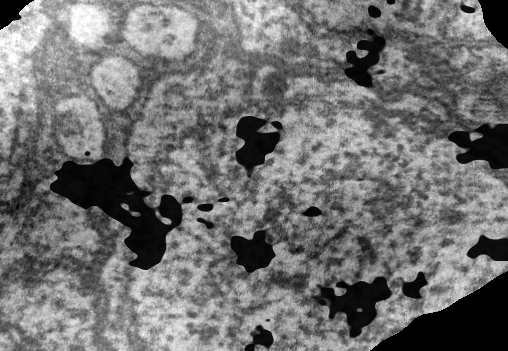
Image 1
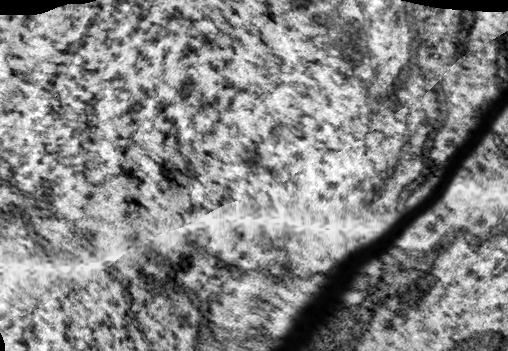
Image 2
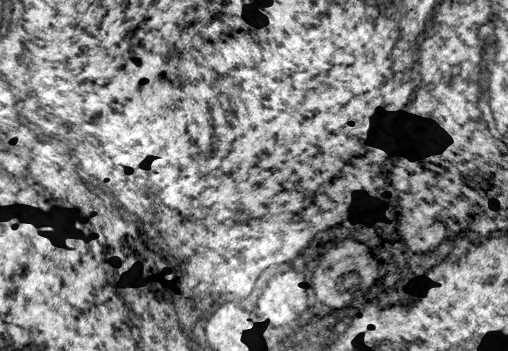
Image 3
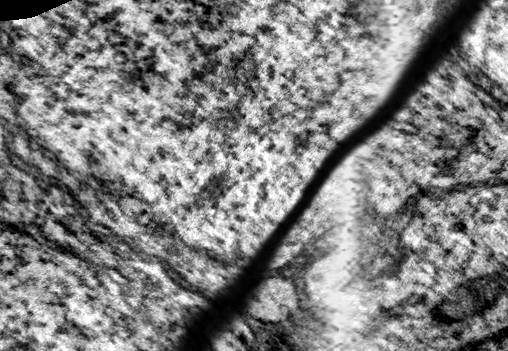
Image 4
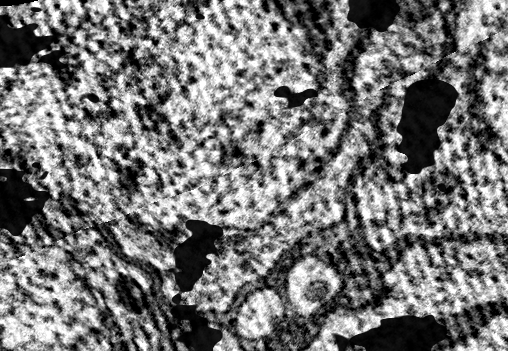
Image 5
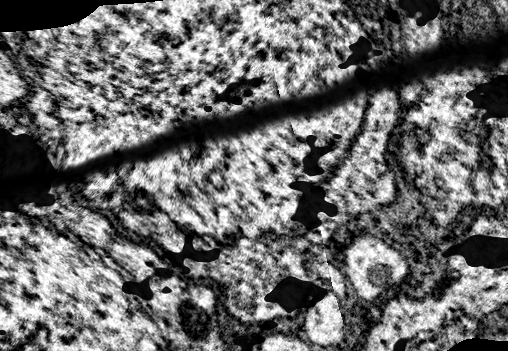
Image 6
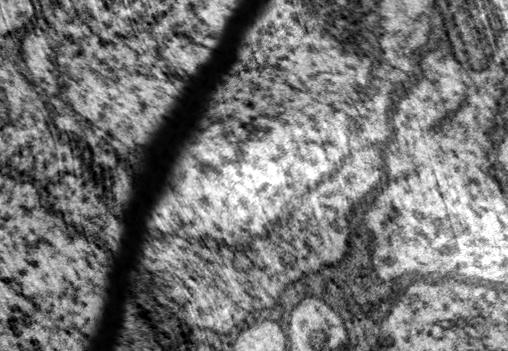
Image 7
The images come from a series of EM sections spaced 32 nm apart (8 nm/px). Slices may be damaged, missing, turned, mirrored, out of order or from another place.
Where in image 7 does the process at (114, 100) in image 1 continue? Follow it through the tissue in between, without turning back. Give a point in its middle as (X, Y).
(264, 346)

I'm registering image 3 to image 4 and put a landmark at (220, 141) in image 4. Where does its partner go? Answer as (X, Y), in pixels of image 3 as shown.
(220, 102)

